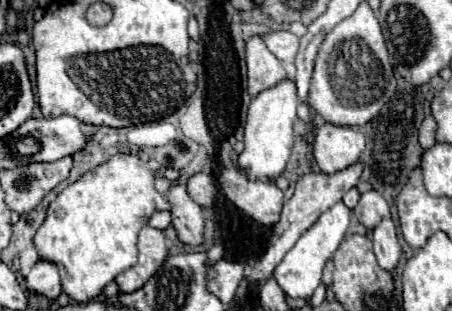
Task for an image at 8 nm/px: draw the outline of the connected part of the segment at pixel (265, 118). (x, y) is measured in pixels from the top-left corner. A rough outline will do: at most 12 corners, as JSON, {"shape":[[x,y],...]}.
{"shape":[[283,80],[249,104],[249,180],[273,182],[285,170],[299,106]]}

